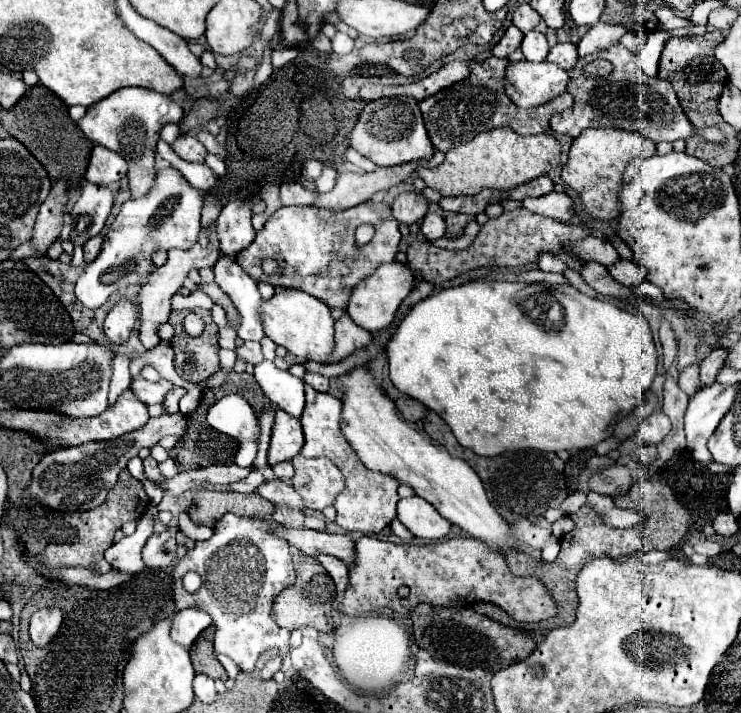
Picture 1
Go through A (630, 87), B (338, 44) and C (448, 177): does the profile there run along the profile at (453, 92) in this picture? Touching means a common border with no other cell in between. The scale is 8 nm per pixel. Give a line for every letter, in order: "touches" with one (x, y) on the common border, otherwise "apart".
A: touches (564, 110)
B: apart
C: touches (493, 129)

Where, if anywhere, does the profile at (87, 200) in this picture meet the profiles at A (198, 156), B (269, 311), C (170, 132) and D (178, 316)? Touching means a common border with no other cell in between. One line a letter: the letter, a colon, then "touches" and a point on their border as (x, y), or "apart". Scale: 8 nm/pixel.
A: apart
B: apart
C: apart
D: apart

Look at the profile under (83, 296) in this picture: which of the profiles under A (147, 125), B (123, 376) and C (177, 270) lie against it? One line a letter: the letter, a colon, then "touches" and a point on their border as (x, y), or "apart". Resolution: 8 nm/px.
A: touches (149, 191)
B: apart
C: touches (182, 248)

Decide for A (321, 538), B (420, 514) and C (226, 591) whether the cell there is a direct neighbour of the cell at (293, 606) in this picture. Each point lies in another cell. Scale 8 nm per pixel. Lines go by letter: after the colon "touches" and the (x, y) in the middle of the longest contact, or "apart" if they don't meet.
A: touches (308, 555)
B: apart
C: touches (279, 593)

